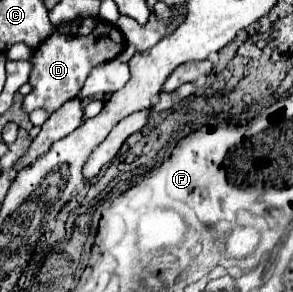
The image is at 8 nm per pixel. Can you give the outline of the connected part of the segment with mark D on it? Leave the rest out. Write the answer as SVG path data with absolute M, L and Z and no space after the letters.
M96 20L96 26L86 36L70 36L54 32L50 38L46 38L32 56L32 72L30 72L30 86L32 92L24 96L22 110L26 114L34 110L44 110L48 114L56 112L64 102L76 98L90 74L90 70L106 60L116 58L126 46L124 34L114 28L114 24L106 20Z

